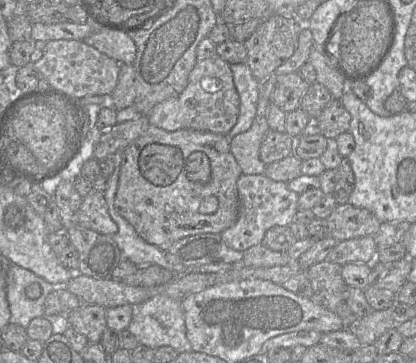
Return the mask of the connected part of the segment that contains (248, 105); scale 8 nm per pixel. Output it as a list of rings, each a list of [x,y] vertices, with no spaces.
[[[244,63],[230,64],[233,81],[239,95],[239,114],[236,124],[226,135],[229,141],[239,133],[247,131],[256,116],[260,82]]]

